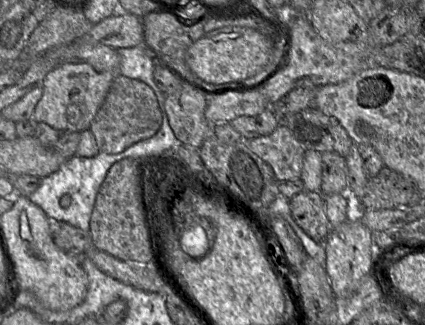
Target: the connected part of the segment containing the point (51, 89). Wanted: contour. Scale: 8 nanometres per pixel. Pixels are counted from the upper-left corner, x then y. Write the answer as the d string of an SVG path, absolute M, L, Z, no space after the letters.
M64 63L51 70L42 81L43 95L37 103L32 120L46 123L61 132L83 132L104 103L116 72L98 72L87 63Z

